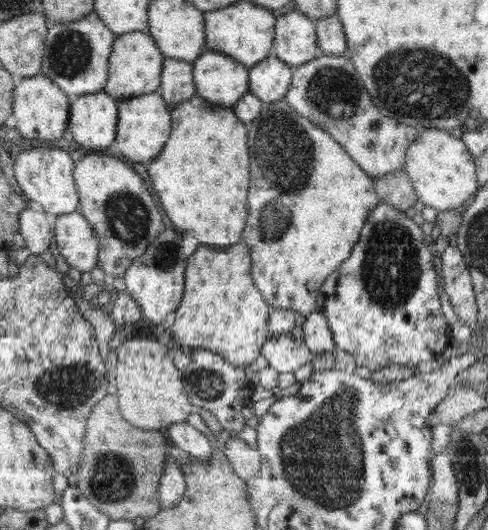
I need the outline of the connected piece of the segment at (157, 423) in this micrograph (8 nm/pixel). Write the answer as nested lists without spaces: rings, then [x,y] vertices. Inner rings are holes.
[[[130,340],[118,348],[116,386],[124,418],[144,430],[166,431],[169,426],[188,420],[198,408],[188,396],[182,370],[174,366],[168,346],[158,340]]]

